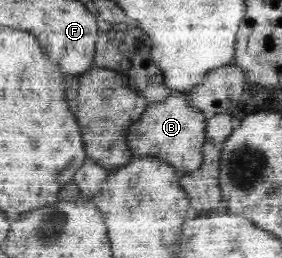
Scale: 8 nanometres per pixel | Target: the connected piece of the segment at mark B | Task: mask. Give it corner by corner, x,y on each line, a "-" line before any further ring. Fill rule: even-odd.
175,93
157,103
147,103
142,116
127,131
127,145
131,157
157,157
177,169
177,173
191,173
203,165
203,145
206,142
207,118
201,110
193,109
189,96

